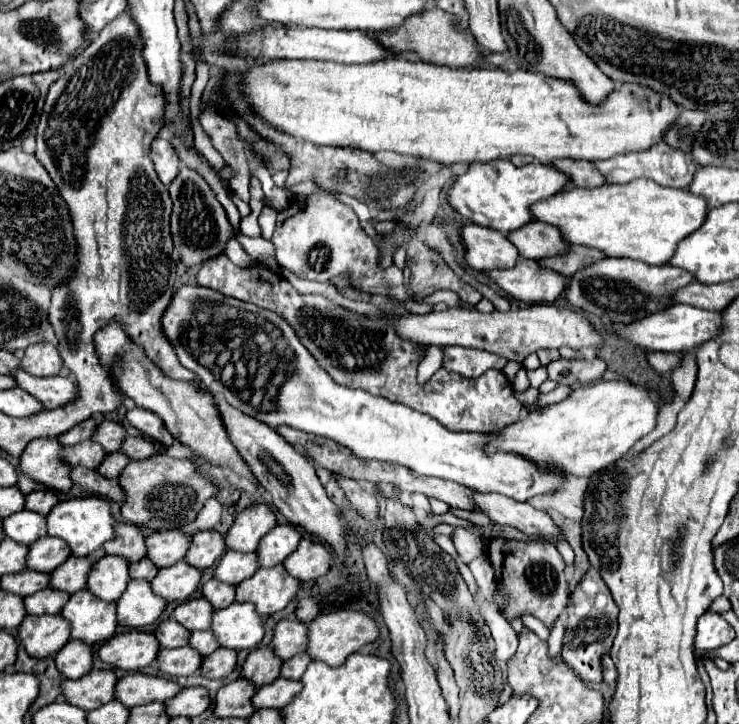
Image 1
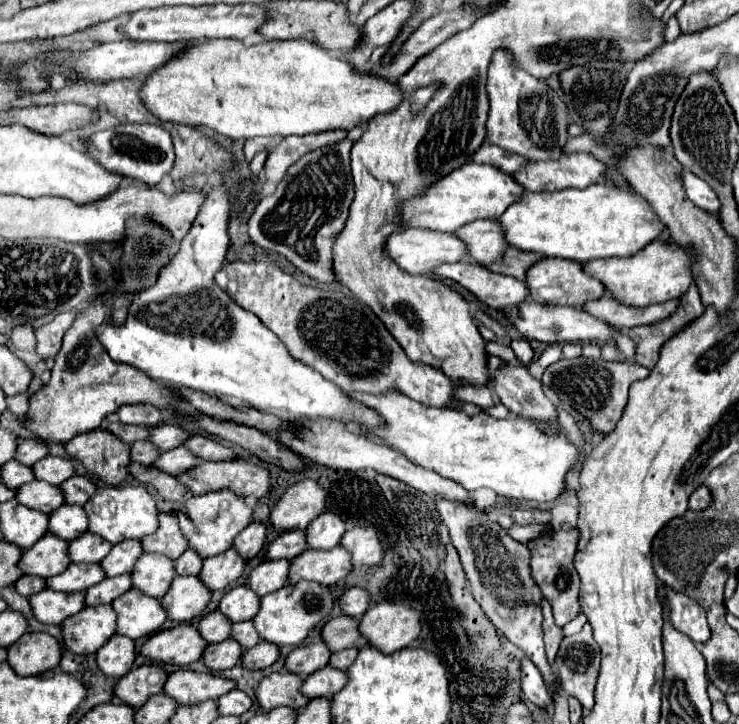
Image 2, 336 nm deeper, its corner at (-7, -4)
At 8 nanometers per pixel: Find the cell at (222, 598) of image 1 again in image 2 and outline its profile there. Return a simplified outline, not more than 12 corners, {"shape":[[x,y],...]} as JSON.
{"shape":[[266,560],[252,570],[248,586],[258,596],[286,584],[290,560]]}

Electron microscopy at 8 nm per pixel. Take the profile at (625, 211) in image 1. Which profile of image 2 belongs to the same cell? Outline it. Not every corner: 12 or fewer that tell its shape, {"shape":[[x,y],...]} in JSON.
{"shape":[[608,184],[524,192],[508,246],[576,262],[630,256],[666,230]]}

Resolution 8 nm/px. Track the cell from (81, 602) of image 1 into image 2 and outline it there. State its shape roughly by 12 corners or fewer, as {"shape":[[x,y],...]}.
{"shape":[[132,588],[112,602],[118,634],[152,636],[168,620],[158,598]]}

